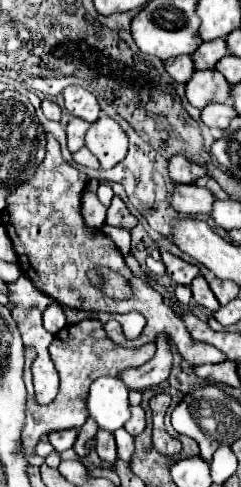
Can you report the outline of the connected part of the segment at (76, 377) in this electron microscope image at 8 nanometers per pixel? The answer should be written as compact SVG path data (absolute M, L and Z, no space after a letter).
M83 320L79 324L69 324L67 326L67 336L65 330L55 334L51 346L49 346L51 360L59 372L59 394L49 406L39 406L33 396L33 384L31 365L36 357L35 351L25 348L25 360L23 369L23 379L27 386L27 402L25 402L25 426L21 432L21 442L25 452L33 452L33 446L39 442L43 434L49 434L53 430L67 430L67 428L81 428L89 414L85 414L85 398L89 394L89 386L93 380L99 376L119 376L127 368L137 368L149 362L155 354L155 342L147 342L139 348L123 348L115 344L103 330L103 324L97 320Z

